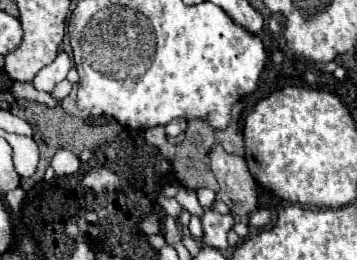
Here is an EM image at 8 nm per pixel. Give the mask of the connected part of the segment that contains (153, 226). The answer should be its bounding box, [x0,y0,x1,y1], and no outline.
[139,213,161,235]

